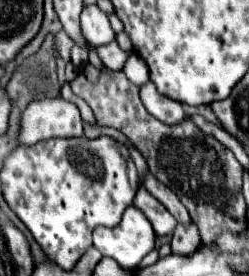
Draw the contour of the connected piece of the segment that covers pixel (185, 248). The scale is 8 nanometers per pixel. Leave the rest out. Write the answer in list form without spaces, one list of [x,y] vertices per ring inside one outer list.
[[[195,224],[191,226],[177,226],[171,238],[171,250],[173,254],[181,254],[181,256],[189,256],[193,252],[197,252],[197,246],[201,244],[199,238],[199,230]]]

